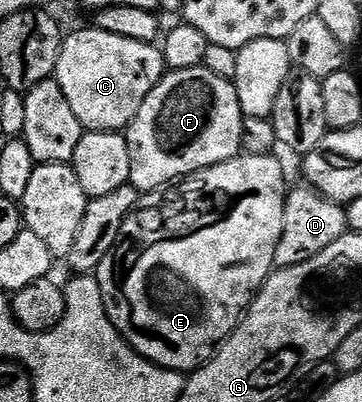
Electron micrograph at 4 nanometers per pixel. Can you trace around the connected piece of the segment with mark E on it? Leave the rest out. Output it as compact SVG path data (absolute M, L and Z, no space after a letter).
M270 153L251 154L233 158L209 170L200 170L198 174L191 174L188 178L178 181L172 188L166 189L160 195L161 202L154 206L138 209L130 214L125 221L123 237L117 243L116 250L99 264L95 271L95 277L107 316L111 324L117 329L118 335L129 343L129 347L136 354L152 362L155 366L161 366L164 370L175 370L178 372L192 372L198 366L214 357L215 351L221 343L237 329L243 315L248 311L256 293L265 285L270 274L274 273L275 248L283 236L283 216L285 215L285 199L287 197L287 185L285 186L285 170L277 158L271 158Z

